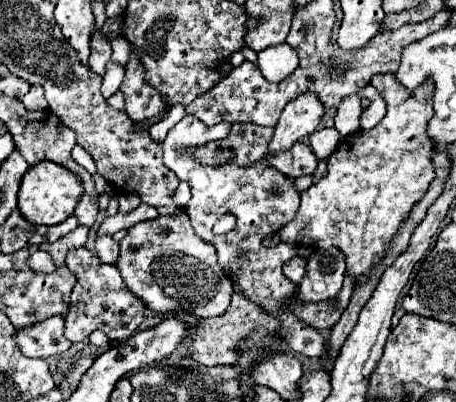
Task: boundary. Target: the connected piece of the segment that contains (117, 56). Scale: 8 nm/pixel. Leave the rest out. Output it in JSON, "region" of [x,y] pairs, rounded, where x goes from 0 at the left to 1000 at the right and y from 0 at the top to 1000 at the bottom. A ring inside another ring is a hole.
{"region":[[[259,90],[259,95],[246,104],[246,144],[250,144],[259,159],[276,164],[281,139],[285,139],[285,119],[281,119],[281,109],[276,109],[272,90]]]}

